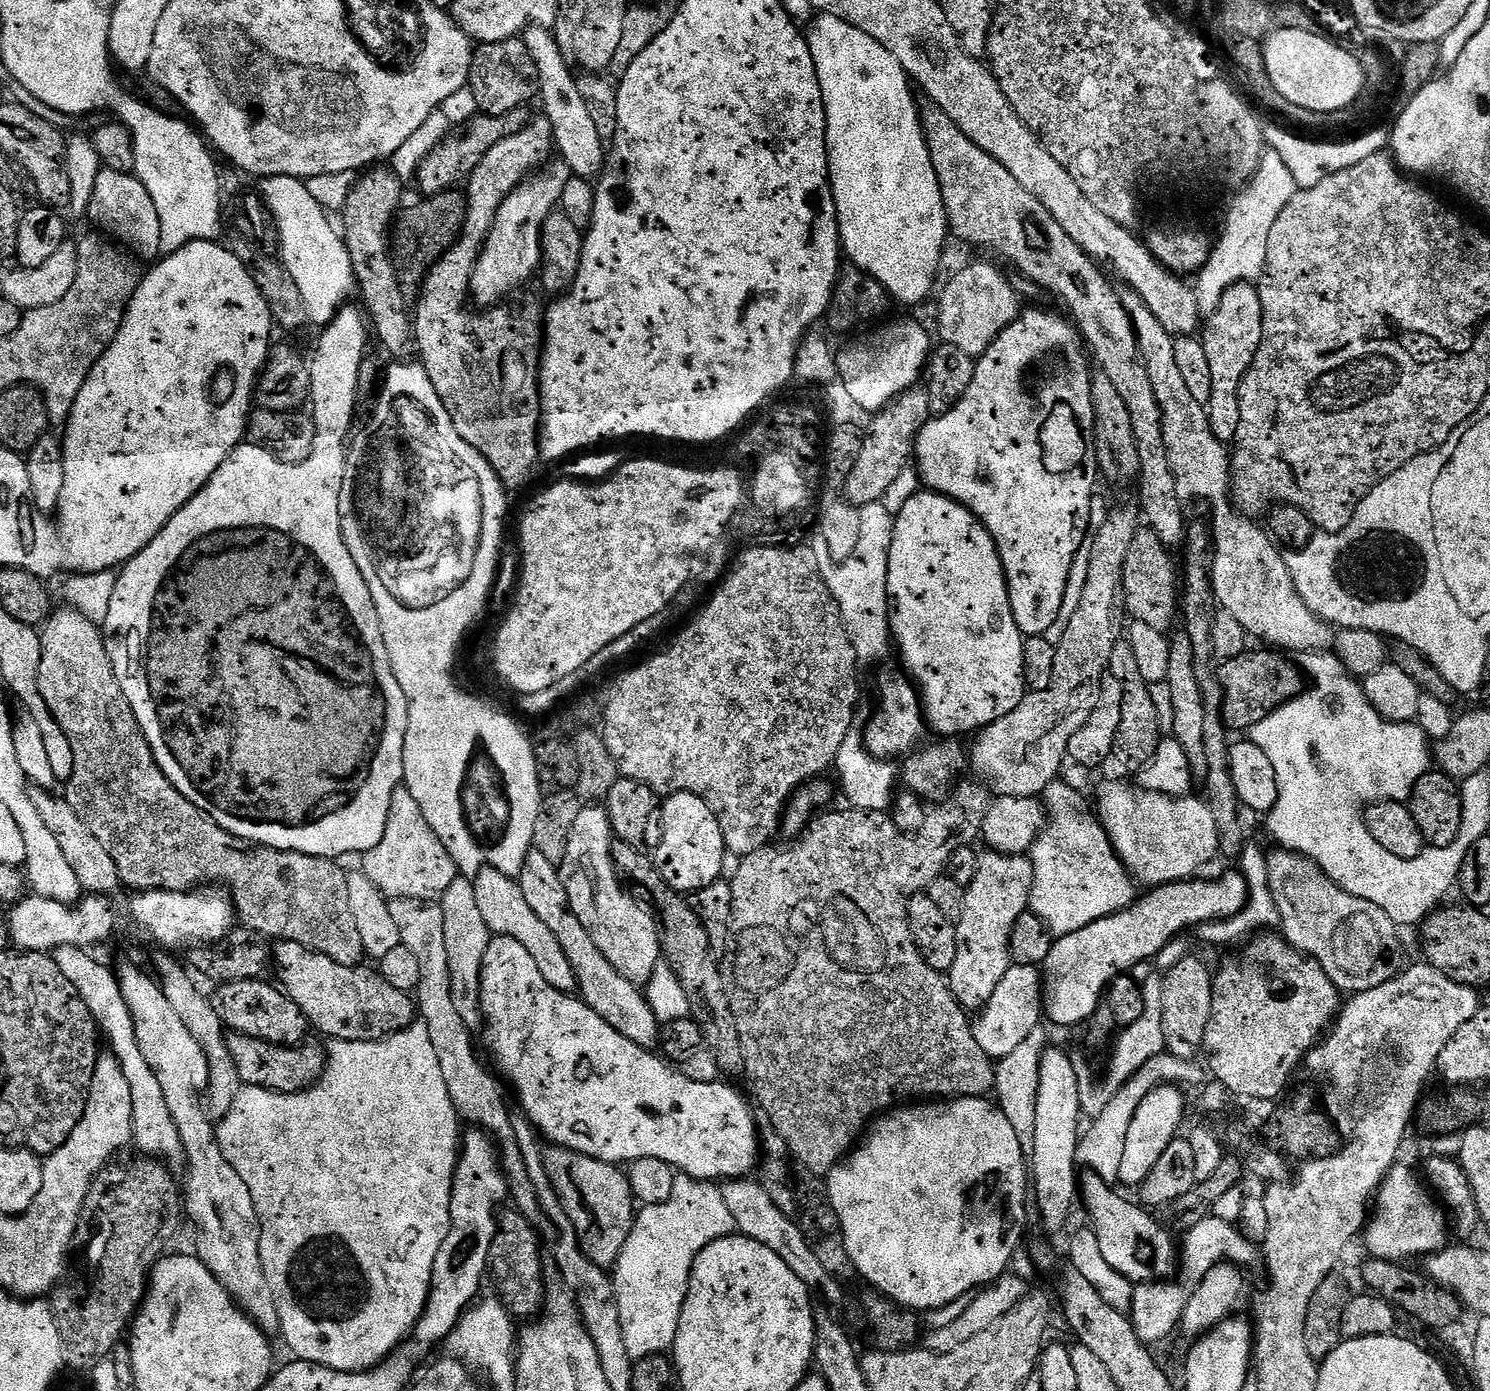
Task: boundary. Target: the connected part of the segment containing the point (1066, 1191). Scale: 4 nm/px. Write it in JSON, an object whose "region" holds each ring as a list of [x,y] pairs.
{"region":[[[1049,1046],[1041,1058],[1040,1077],[1037,1092],[1037,1121],[1035,1125],[1034,1158],[1030,1163],[1030,1184],[1034,1189],[1034,1204],[1040,1207],[1044,1228],[1048,1232],[1060,1232],[1072,1216],[1072,1203],[1078,1200],[1078,1165],[1076,1148],[1082,1135],[1082,1113],[1080,1111],[1080,1079],[1076,1073],[1077,1065],[1060,1048]]]}

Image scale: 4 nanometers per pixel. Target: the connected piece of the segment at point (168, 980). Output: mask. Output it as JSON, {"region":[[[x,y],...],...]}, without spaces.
{"region":[[[160,955],[164,956],[160,956],[156,960],[155,979],[166,994],[166,1002],[170,1002],[170,1006],[178,1014],[178,1019],[185,1024],[186,1030],[190,1030],[190,1038],[194,1038],[194,1042],[198,1042],[198,1046],[202,1046],[202,1054],[206,1056],[208,1091],[204,1094],[204,1113],[209,1122],[215,1126],[226,1118],[234,1098],[240,1093],[242,1087],[238,1078],[238,1070],[234,1066],[234,1058],[230,1058],[226,1029],[218,1018],[218,1014],[214,1014],[211,999],[207,995],[203,996],[196,989],[195,982],[188,977],[189,969],[183,963],[180,965],[172,957],[175,955]]]}

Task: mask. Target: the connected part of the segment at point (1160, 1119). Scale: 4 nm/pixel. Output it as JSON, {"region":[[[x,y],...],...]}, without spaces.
{"region":[[[1172,1084],[1160,1085],[1139,1103],[1134,1120],[1130,1122],[1130,1127],[1126,1132],[1121,1169],[1117,1176],[1119,1183],[1138,1188],[1141,1182],[1146,1180],[1158,1159],[1162,1158],[1163,1151],[1179,1135],[1178,1130],[1184,1118],[1186,1104],[1181,1092],[1176,1088],[1179,1087]]]}

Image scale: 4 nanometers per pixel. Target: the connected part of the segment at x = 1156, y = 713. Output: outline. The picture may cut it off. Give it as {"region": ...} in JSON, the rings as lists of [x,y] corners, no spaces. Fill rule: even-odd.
{"region":[[[1122,638],[1114,646],[1114,654],[1108,663],[1108,672],[1124,683],[1122,698],[1122,722],[1118,722],[1118,738],[1116,739],[1115,763],[1125,764],[1128,768],[1139,770],[1156,757],[1156,751],[1162,739],[1160,733],[1160,708],[1152,697],[1153,689],[1138,674],[1138,661],[1134,658],[1134,650],[1126,638]]]}

